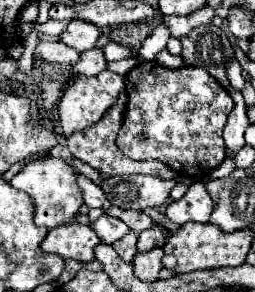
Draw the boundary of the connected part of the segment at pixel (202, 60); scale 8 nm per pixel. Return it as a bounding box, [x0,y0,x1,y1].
[181,24,235,86]

